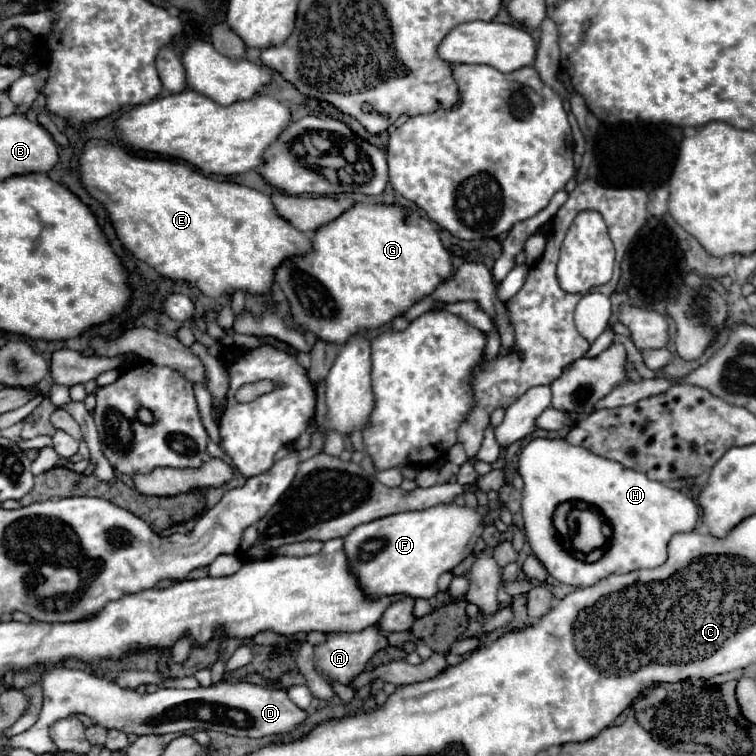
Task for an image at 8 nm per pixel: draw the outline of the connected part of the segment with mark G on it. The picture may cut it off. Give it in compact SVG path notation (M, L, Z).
M357 203L343 217L317 229L311 241L313 253L287 259L275 281L289 299L291 319L333 345L391 323L453 277L451 255L431 221L403 207Z

